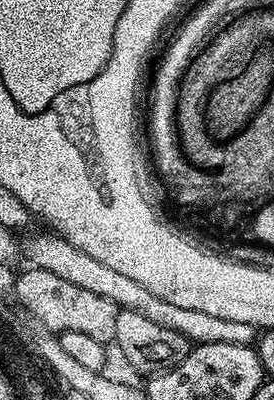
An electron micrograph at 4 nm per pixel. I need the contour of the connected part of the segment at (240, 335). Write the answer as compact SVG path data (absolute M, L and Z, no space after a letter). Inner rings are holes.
M54 232L46 233L28 233L26 235L28 238L24 237L22 239L22 257L24 259L28 258L31 261L28 263L34 269L53 272L53 276L67 281L68 284L77 284L80 288L86 288L88 292L97 292L97 296L105 296L105 300L113 300L113 304L119 307L120 310L138 312L141 316L153 320L155 324L161 324L161 328L173 328L173 332L181 332L181 336L185 336L196 346L201 344L241 344L242 346L249 346L256 341L257 327L253 324L245 324L245 320L221 320L221 316L212 316L210 312L197 312L193 308L177 308L177 304L169 304L165 300L153 296L153 292L149 292L149 288L145 288L145 284L137 284L137 280L124 276L122 272L116 272L114 268L109 268L106 264L101 264L101 260L93 260L93 256L89 256L89 252L81 252L81 248L69 244L69 240L65 240L61 235Z

